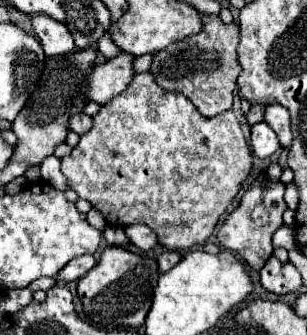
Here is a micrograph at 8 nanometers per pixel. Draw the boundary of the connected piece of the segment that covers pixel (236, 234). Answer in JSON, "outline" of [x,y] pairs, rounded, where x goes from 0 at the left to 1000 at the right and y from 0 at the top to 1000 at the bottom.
{"outline":[[[850,516],[837,528],[837,540],[818,552],[818,564],[792,582],[779,618],[739,648],[739,660],[720,672],[713,696],[707,696],[707,713],[713,725],[746,743],[746,749],[772,749],[805,785],[818,803],[857,803],[863,779],[883,767],[889,755],[889,731],[883,731],[883,707],[889,696],[922,672],[922,630],[935,624],[928,600],[922,600],[922,576],[928,576],[928,552],[896,540],[896,546],[876,546],[863,534],[863,522]]]}

